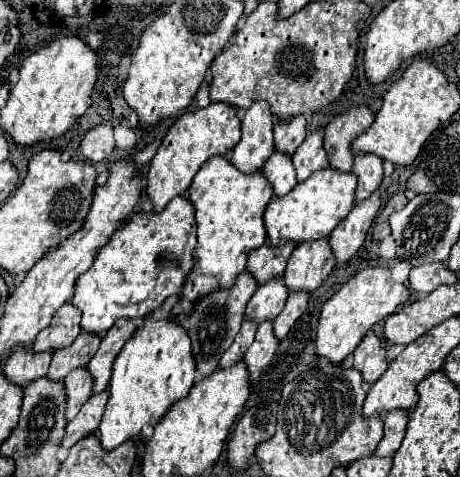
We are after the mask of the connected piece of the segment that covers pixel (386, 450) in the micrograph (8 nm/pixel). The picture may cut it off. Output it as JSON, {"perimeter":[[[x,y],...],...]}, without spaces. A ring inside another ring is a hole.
{"perimeter":[[[389,411],[383,417],[383,423],[385,423],[385,435],[375,449],[375,455],[377,457],[393,457],[405,437],[407,411]]]}

